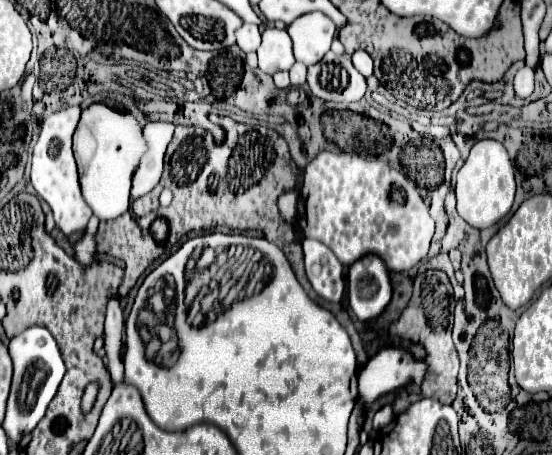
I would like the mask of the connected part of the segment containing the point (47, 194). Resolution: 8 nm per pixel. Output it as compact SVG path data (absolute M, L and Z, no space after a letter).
M68 107L46 117L40 125L42 127L40 137L32 153L32 185L38 197L42 197L50 205L54 213L54 221L66 237L70 237L76 231L82 231L88 219L92 217L92 211L88 209L80 193L78 169L72 155L72 133L76 129L78 119L80 119L80 107Z

